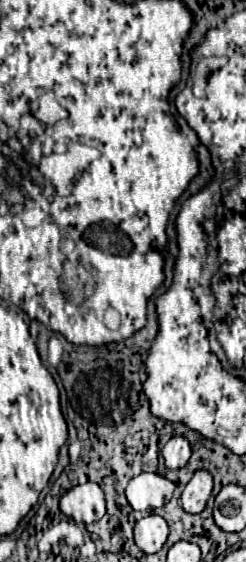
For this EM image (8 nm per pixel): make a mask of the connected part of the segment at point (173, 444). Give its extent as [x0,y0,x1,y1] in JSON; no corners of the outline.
[162,436,190,470]

